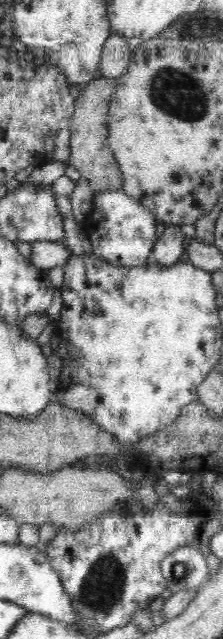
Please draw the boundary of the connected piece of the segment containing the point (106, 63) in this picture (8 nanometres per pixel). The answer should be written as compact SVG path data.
M111 31L101 50L99 69L102 77L117 79L122 76L131 62L133 53L128 48L124 35Z

